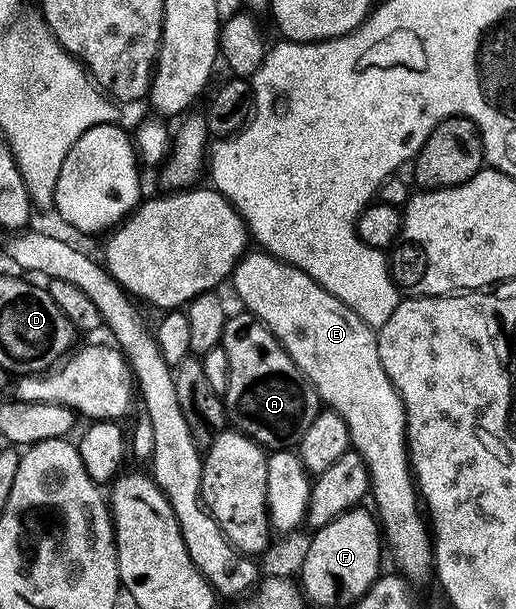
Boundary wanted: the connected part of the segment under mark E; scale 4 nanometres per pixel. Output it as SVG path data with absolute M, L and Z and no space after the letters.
M254 249L242 256L242 260L234 266L232 284L238 294L241 305L263 323L278 339L280 345L288 353L288 357L299 367L300 373L314 387L318 398L327 408L340 417L344 417L344 425L348 425L348 433L353 450L364 457L366 468L370 474L370 495L374 499L377 518L384 532L384 543L388 555L394 558L399 572L407 580L431 578L434 553L432 536L420 506L420 496L414 481L414 472L410 470L410 453L406 450L406 410L398 391L392 385L388 373L384 373L384 365L380 365L378 337L375 328L370 327L363 319L356 317L352 309L348 309L332 293L328 293L312 277L305 275L300 268L284 263L281 259L261 250Z

